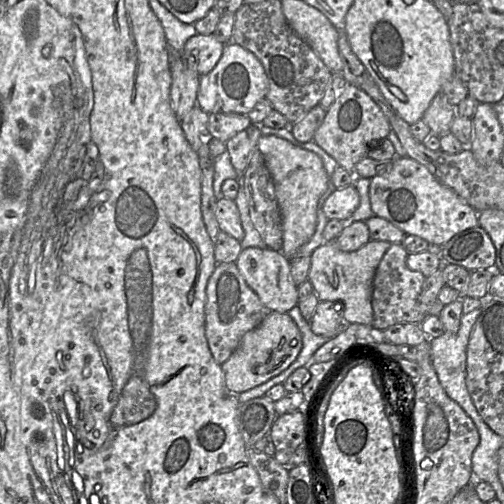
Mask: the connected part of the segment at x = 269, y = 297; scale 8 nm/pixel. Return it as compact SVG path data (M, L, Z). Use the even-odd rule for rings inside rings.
M267 247L244 248L235 263L247 285L271 312L288 313L298 305L298 286L291 278L290 260L281 251L274 251Z

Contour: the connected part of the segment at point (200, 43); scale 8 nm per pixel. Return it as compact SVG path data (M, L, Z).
M213 34L192 36L185 44L182 59L200 76L208 74L220 60L225 44Z

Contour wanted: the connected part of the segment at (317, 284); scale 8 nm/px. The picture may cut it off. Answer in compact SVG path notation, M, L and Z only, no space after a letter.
M369 240L352 252L338 249L334 242L323 242L310 255L308 280L320 301L340 301L343 303L342 318L345 324L359 323L371 325L373 321L372 283L376 269L391 243Z

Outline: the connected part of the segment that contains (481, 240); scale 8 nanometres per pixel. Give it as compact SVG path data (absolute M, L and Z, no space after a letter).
M480 226L469 228L442 246L443 264L456 264L469 272L491 268L496 263L493 241Z

